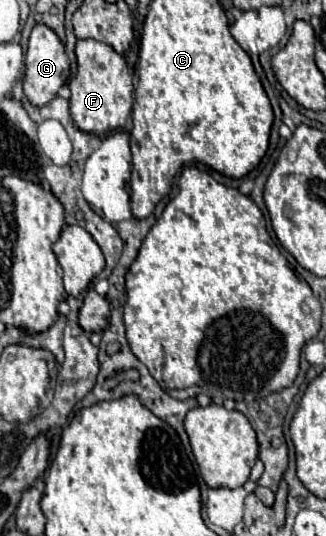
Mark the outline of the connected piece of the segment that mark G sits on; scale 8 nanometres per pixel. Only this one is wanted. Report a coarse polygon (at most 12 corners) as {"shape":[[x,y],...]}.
{"shape":[[36,24],[26,50],[24,94],[52,102],[70,78],[64,44]]}

